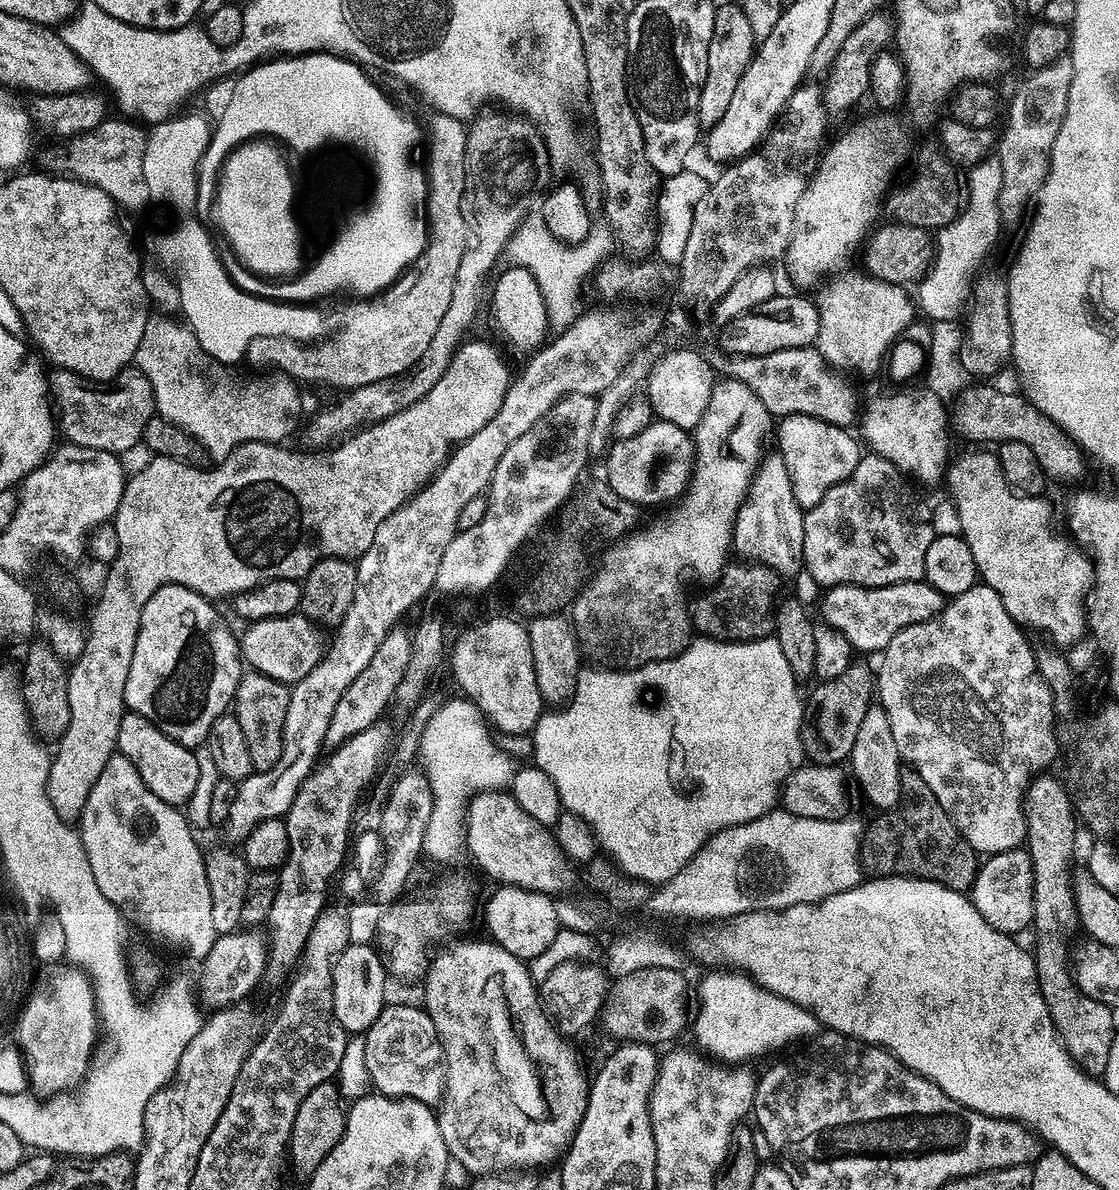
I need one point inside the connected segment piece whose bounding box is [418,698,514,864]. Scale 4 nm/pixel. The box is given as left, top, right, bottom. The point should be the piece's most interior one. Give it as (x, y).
(458, 755)

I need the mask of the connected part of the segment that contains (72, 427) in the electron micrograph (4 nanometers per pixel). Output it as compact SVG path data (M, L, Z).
M135 366L122 369L112 380L99 386L65 368L53 367L47 377L48 390L58 413L58 428L64 431L63 439L69 444L125 454L143 441L146 422L157 415L154 390L145 374Z

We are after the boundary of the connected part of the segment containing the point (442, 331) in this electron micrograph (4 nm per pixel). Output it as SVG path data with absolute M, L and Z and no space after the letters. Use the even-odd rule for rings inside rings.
M512 114L500 115L504 116L481 115L467 129L466 186L465 196L462 198L465 249L458 274L455 275L450 306L447 307L446 314L442 314L442 322L438 322L438 331L434 338L430 338L430 346L426 346L426 350L422 350L422 358L418 358L418 362L414 362L400 376L391 376L388 380L370 382L361 388L351 389L333 408L318 413L304 432L305 438L312 443L309 445L331 445L337 438L353 430L377 424L380 420L390 418L390 414L398 414L398 410L406 410L406 406L414 406L416 402L426 398L426 394L430 394L442 374L446 374L453 354L465 343L469 335L468 327L480 310L480 290L484 286L484 278L500 256L502 258L505 255L510 238L531 213L528 211L531 210L532 203L541 199L542 193L549 187L547 184L552 180L554 160L548 155L540 129L527 119L517 118Z

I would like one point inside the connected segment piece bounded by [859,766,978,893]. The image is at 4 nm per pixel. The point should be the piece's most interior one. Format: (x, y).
(917, 838)

